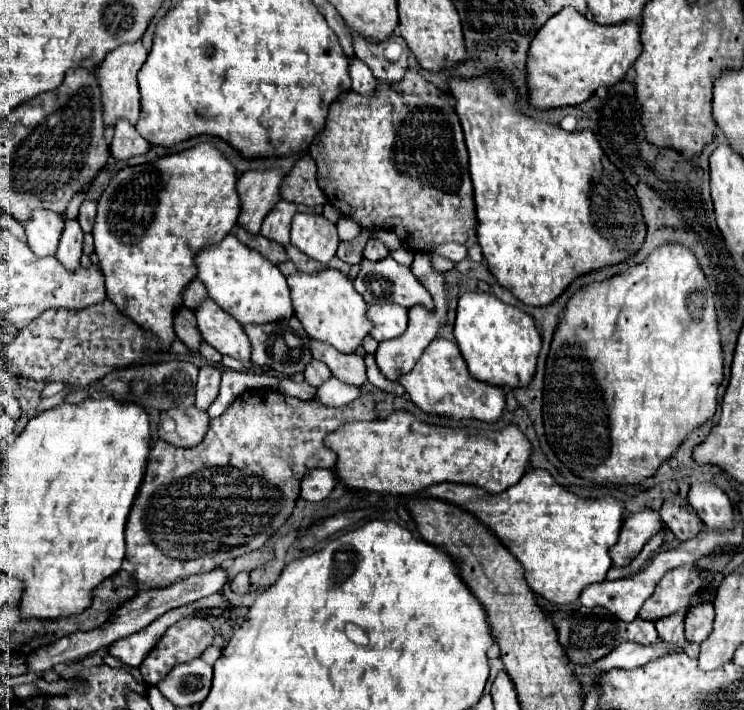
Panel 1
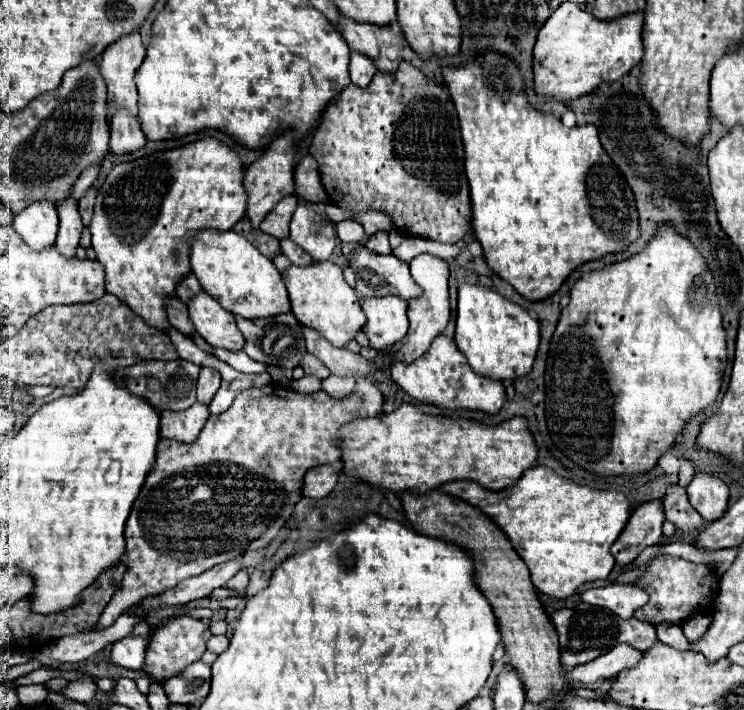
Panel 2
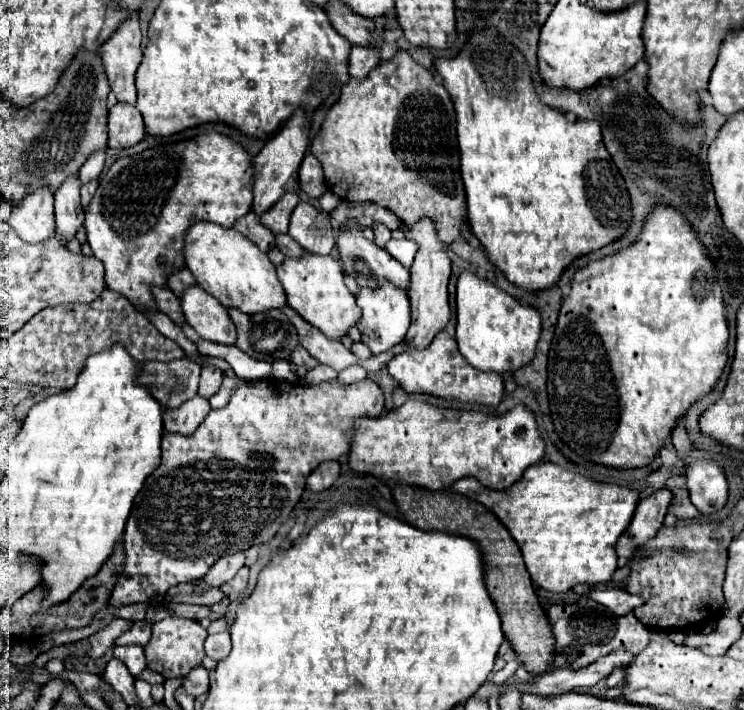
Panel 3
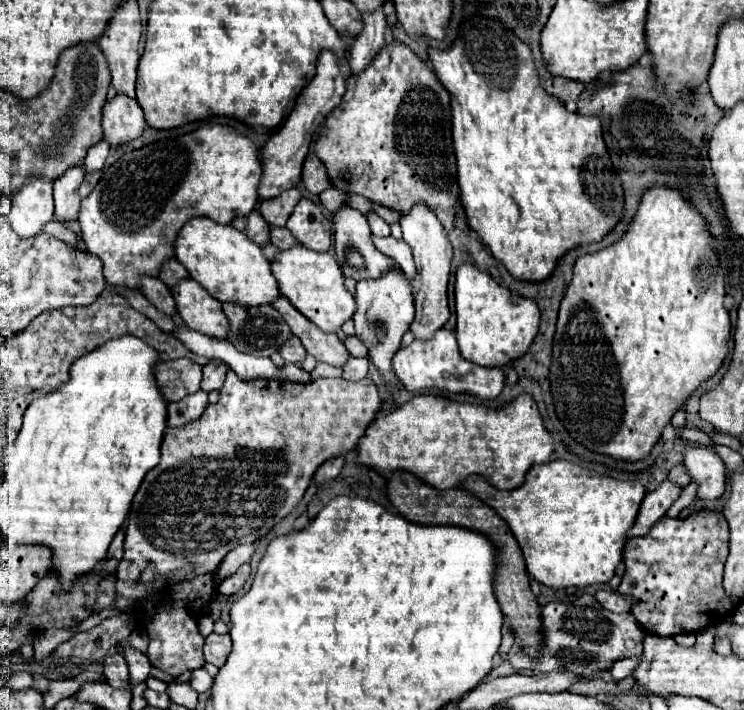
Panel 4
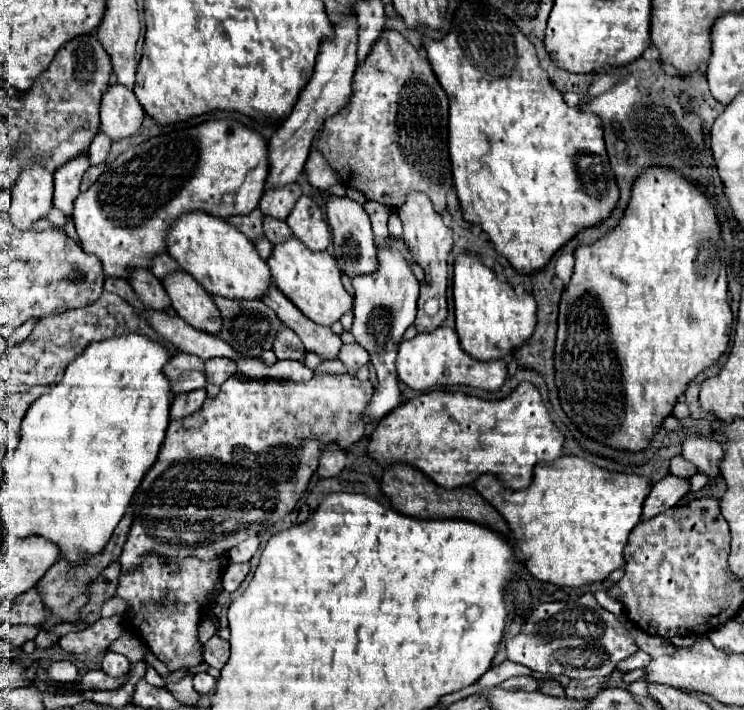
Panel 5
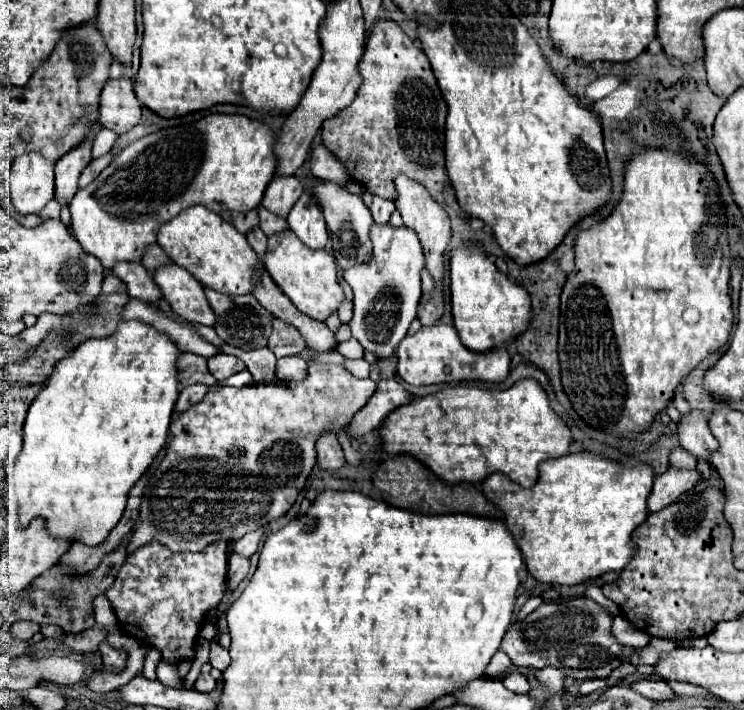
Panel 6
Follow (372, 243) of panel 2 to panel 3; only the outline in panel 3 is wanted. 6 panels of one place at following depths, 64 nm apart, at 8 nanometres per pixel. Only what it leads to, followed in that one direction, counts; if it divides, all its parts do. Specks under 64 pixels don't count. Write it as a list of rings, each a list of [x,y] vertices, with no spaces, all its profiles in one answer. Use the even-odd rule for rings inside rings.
[[[372,224],[372,232],[374,232],[374,236],[376,236],[374,242],[376,242],[380,248],[384,248],[386,240],[390,238],[390,230],[388,230],[384,224]]]

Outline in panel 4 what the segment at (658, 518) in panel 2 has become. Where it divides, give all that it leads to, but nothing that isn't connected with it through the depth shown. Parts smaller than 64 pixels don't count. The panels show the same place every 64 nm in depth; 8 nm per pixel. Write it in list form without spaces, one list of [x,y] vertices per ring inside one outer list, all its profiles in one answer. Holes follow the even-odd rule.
[[[664,480],[656,490],[648,492],[640,506],[636,524],[632,526],[632,532],[628,532],[628,538],[632,538],[632,534],[644,534],[644,530],[648,530],[656,518],[662,518],[668,512],[668,508],[678,500],[680,492],[682,488],[670,480]]]

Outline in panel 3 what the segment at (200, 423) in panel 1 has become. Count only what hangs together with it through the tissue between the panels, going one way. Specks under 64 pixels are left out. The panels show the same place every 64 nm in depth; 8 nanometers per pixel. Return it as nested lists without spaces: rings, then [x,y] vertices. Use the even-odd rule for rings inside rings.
[[[198,394],[178,408],[164,410],[164,430],[192,434],[192,430],[196,430],[196,426],[200,426],[200,422],[206,418],[208,410],[210,410],[208,400]]]

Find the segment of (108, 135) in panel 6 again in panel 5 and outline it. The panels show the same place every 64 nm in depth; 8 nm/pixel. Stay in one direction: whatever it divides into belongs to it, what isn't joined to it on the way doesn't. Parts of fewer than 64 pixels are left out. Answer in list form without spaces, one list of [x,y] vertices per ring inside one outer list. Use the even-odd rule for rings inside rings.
[[[100,130],[100,132],[96,134],[96,138],[92,140],[90,148],[88,148],[90,162],[92,162],[92,164],[100,164],[100,162],[104,162],[106,156],[108,156],[108,152],[110,152],[110,144],[112,144],[112,140]]]

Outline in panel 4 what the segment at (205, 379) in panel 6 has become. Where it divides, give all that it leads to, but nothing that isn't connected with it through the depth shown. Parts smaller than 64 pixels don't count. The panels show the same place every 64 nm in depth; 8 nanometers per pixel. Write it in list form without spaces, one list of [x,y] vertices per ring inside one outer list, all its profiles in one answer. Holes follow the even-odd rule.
[[[178,358],[170,362],[160,362],[154,370],[156,380],[164,390],[164,398],[168,402],[182,400],[188,394],[200,390],[202,382],[202,366],[190,358]]]

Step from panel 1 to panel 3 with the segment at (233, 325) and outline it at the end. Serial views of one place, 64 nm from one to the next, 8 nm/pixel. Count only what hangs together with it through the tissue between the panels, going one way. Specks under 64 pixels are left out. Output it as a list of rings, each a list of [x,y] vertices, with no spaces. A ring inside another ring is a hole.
[[[190,286],[180,296],[186,322],[202,336],[220,344],[236,342],[236,328],[228,318],[228,312],[216,298],[212,298],[200,286]]]

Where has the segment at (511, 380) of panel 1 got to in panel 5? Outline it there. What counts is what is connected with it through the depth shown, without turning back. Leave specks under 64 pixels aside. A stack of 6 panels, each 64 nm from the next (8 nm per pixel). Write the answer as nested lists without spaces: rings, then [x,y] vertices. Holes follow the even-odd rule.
[[[464,252],[456,256],[454,262],[454,314],[456,314],[456,334],[460,338],[462,350],[476,360],[496,360],[506,356],[510,350],[524,344],[536,326],[536,302],[530,294],[516,294],[516,290],[506,282],[500,282],[492,268],[484,266],[480,256],[474,252]]]

